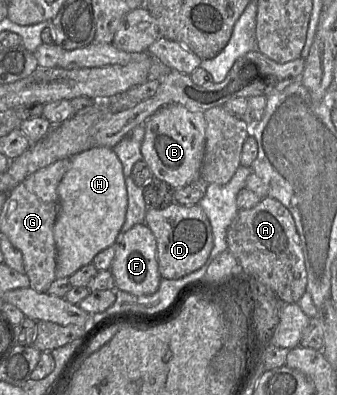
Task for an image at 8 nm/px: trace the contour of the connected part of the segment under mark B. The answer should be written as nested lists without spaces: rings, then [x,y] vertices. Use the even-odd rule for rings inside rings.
[[[170,105],[160,109],[143,126],[145,133],[141,154],[155,178],[177,189],[201,177],[206,144],[203,112],[192,111],[182,105]]]

